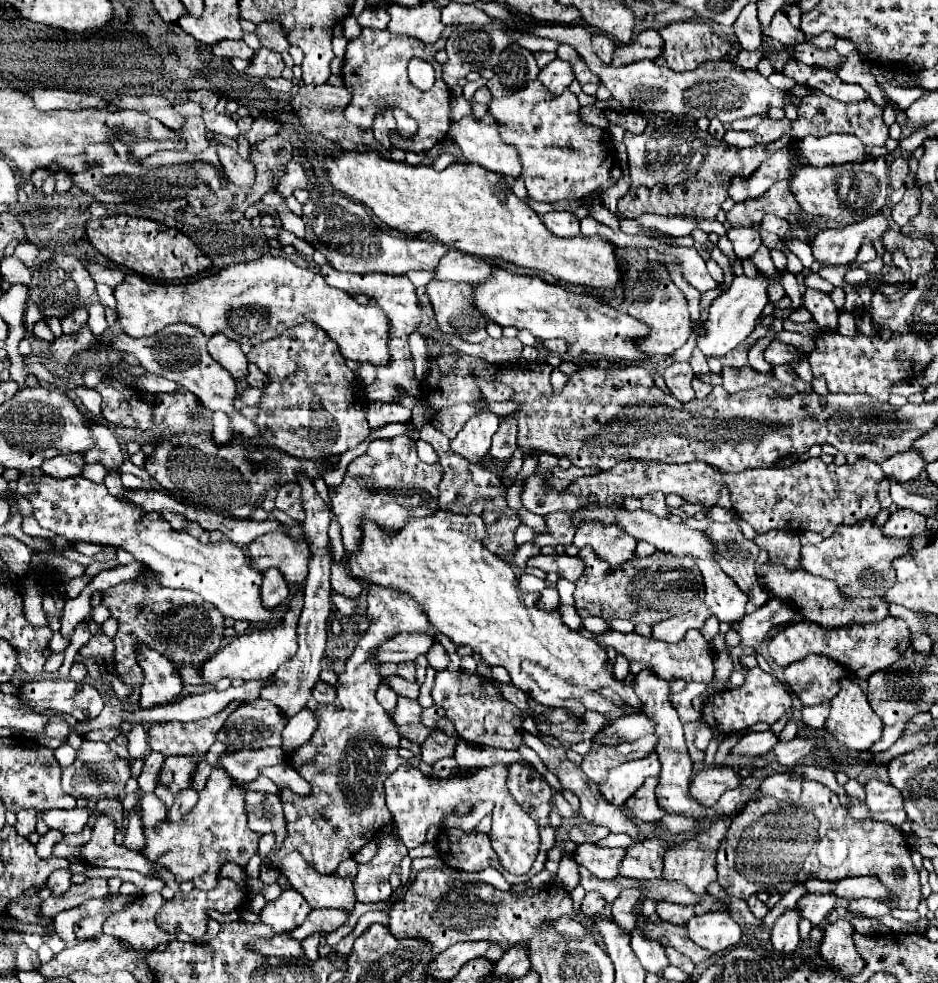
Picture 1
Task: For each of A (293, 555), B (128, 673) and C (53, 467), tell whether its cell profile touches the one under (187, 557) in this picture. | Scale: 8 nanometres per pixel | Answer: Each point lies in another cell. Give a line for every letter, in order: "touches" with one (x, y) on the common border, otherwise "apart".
A: touches (250, 562)
B: touches (192, 592)
C: touches (57, 478)

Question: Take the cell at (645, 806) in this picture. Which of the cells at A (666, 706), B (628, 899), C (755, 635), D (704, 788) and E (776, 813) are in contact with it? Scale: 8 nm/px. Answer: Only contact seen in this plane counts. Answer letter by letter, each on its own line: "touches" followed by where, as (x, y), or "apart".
A: touches (656, 797)
B: apart
C: apart
D: apart
E: apart

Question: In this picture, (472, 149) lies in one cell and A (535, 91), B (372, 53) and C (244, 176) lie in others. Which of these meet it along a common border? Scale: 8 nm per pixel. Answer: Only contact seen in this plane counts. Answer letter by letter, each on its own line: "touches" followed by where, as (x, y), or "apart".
A: touches (507, 143)
B: touches (449, 128)
C: apart

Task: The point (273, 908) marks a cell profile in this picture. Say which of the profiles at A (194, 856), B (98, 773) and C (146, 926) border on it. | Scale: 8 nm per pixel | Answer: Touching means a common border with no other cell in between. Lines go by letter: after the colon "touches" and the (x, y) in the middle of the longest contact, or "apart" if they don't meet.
A: apart
B: apart
C: apart

